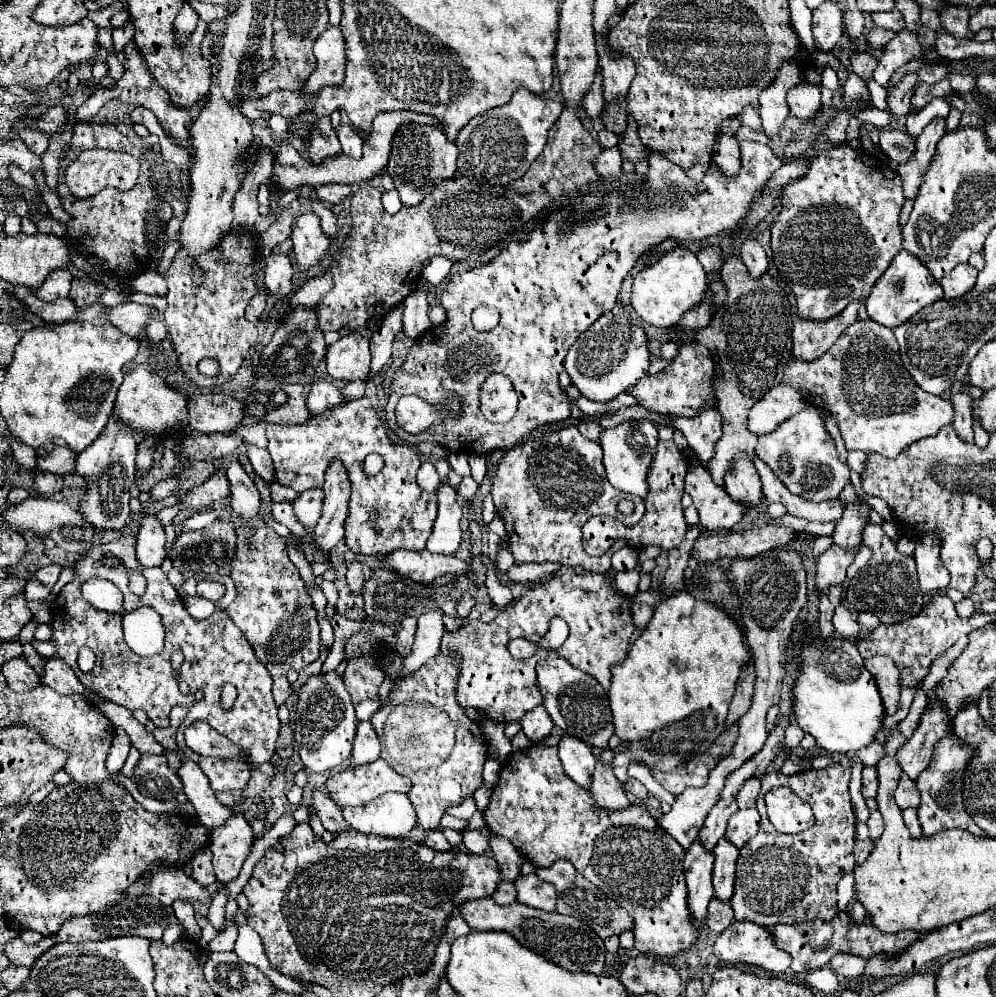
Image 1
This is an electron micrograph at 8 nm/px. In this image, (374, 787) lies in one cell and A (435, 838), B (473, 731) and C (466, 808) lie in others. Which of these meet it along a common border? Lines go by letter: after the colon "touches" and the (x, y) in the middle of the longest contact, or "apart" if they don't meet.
A: apart
B: touches (398, 773)
C: apart

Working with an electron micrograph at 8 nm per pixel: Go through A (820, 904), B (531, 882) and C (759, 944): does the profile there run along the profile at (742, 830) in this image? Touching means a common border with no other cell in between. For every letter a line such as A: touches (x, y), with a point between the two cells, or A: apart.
A: touches (757, 830)
B: apart
C: apart

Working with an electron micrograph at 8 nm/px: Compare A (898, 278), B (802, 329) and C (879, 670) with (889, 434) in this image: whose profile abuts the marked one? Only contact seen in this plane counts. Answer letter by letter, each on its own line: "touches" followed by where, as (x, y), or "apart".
A: touches (880, 323)
B: touches (828, 349)
C: apart

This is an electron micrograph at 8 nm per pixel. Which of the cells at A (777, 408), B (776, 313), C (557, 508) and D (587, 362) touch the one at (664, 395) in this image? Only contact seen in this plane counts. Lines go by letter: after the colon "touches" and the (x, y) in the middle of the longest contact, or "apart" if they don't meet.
A: apart
B: touches (702, 344)
C: apart
D: touches (639, 379)

